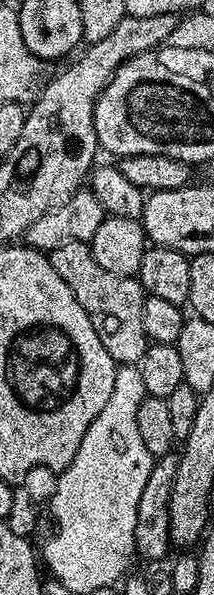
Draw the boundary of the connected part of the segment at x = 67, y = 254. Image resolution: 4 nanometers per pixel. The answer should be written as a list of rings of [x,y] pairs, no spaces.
[[[88,241],[63,243],[63,247],[48,250],[47,256],[59,279],[63,279],[63,283],[71,287],[71,295],[79,299],[79,307],[87,311],[87,319],[91,319],[91,327],[95,327],[99,343],[107,347],[107,355],[111,355],[118,366],[140,363],[151,344],[143,331],[143,303],[147,294],[141,288],[141,282],[136,277],[120,277],[111,275],[111,271],[103,271],[103,267],[95,263]]]

